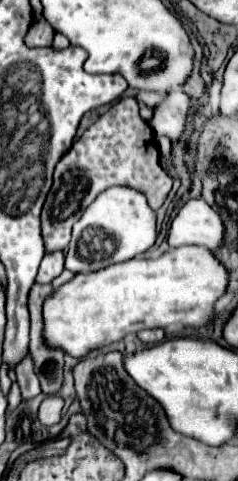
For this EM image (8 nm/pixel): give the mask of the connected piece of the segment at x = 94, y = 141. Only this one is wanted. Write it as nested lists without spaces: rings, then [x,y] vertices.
[[[135,98],[115,102],[93,126],[77,138],[71,150],[55,166],[53,186],[41,210],[41,236],[45,252],[65,250],[71,240],[71,226],[81,218],[95,196],[111,186],[131,186],[149,198],[149,206],[159,210],[171,192],[173,178],[159,166],[159,150],[151,126],[139,116]]]

